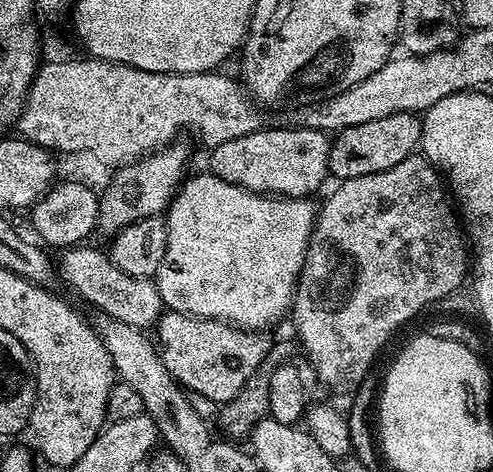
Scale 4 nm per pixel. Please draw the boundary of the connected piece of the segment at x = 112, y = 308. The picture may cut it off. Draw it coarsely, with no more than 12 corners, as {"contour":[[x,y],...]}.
{"contour":[[104,249],[59,258],[75,293],[116,322],[152,327],[163,313],[153,278],[127,276]]}

